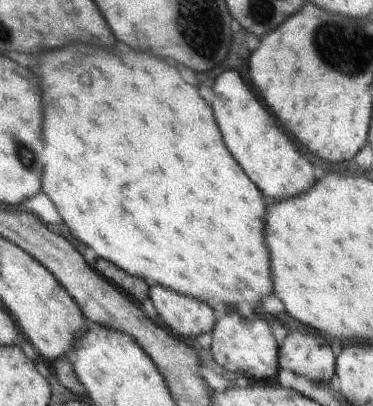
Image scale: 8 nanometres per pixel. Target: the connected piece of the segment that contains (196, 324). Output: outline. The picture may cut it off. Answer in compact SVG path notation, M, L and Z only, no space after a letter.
M158 284L149 285L150 300L156 308L166 327L174 334L184 337L198 337L203 333L211 333L216 326L214 310L196 300L174 290L168 290Z

